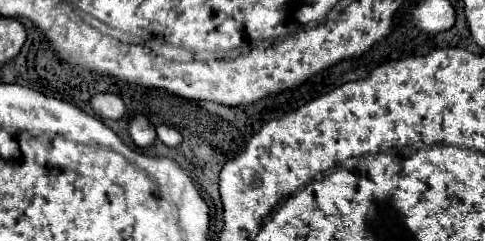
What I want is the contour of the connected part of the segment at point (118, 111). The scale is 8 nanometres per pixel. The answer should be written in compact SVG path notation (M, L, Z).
M96 94L90 104L92 104L92 108L96 110L96 114L100 118L122 120L124 114L126 114L124 102L118 96L114 96L114 94Z

